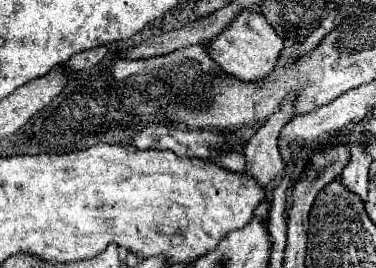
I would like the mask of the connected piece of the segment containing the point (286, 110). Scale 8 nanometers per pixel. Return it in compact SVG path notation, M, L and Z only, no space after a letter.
M295 92L287 94L287 98L281 102L281 110L275 110L269 120L251 136L245 148L247 158L247 174L253 176L259 184L273 182L285 168L281 154L279 154L279 132L281 128L295 116Z

